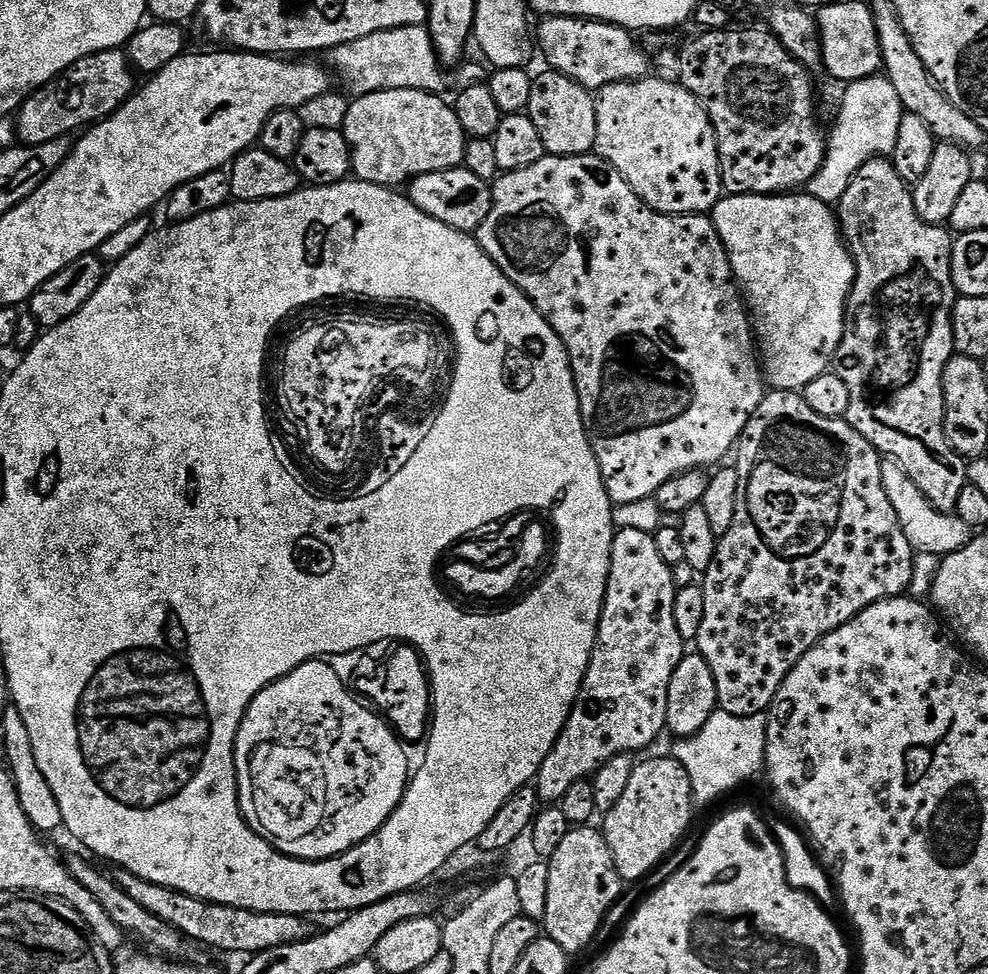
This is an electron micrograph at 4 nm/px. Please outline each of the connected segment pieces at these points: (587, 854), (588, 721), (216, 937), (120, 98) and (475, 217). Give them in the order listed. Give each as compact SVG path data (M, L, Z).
M576 826L568 831L558 850L550 857L550 891L546 893L546 914L542 921L547 939L558 942L569 954L580 952L596 936L604 915L620 896L622 881L614 866L603 831Z
M642 530L617 531L612 538L610 562L612 565L608 571L608 588L604 592L600 629L580 693L572 703L572 713L568 715L560 737L536 772L536 795L544 802L559 802L562 794L566 794L574 782L595 776L600 766L610 758L618 754L637 754L666 732L670 678L674 678L678 662L682 662L686 655L686 641L678 634L678 626L674 626L677 587L672 570L669 564L662 562L662 554L658 554L655 535Z
M123 870L117 871L114 879L119 888L126 890L126 894L130 894L130 898L134 898L138 906L142 906L142 910L150 910L154 918L169 924L191 943L193 940L196 944L205 944L206 947L217 948L220 952L255 954L309 940L314 934L311 924L313 921L307 916L255 912L238 906L215 904L209 900L187 896L178 890L170 890L166 886L151 884Z
M119 48L95 52L74 62L74 66L67 68L52 83L42 86L25 104L20 105L14 116L17 141L24 146L41 144L59 136L72 136L100 123L113 116L120 105L131 98L137 87L135 78L127 51Z
M463 166L415 176L406 185L406 195L422 214L469 234L479 233L482 222L486 222L486 214L492 209L492 184L470 174L470 170Z

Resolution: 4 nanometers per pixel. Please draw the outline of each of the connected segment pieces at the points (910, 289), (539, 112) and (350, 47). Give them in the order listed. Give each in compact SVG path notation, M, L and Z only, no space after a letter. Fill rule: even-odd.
M877 158L866 162L854 174L850 186L846 186L846 194L842 194L838 205L838 223L852 253L852 261L856 264L856 280L852 283L852 292L848 296L848 314L844 317L844 332L842 342L838 346L833 367L850 390L850 406L848 407L847 422L866 442L873 444L881 457L887 458L898 465L906 475L918 486L918 490L927 498L929 503L939 512L955 513L958 506L958 494L962 494L962 486L968 483L968 466L964 457L959 456L948 444L944 433L944 395L942 394L942 374L946 370L946 362L956 352L956 343L952 333L952 307L957 302L958 293L952 281L952 242L953 233L947 227L927 224L918 218L918 210L914 210L912 188L898 178L898 170L894 170L891 159Z
M544 70L544 73L533 79L530 90L530 102L526 114L534 122L538 135L542 137L542 146L550 156L586 156L595 149L598 134L598 118L596 117L596 96L578 82L566 78L560 72Z
M406 26L382 30L378 34L366 34L366 38L358 38L354 42L346 42L331 49L326 60L334 72L336 67L335 75L340 75L348 83L353 97L382 90L422 90L437 94L445 91L446 72L436 57L432 39L424 26Z

